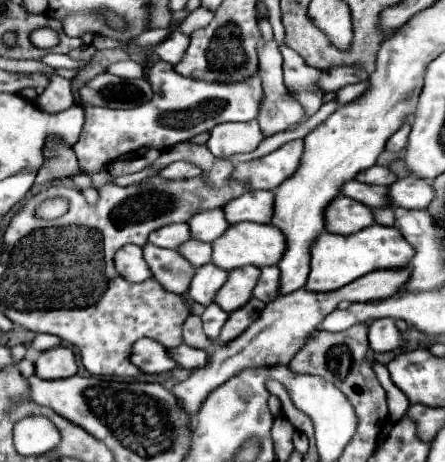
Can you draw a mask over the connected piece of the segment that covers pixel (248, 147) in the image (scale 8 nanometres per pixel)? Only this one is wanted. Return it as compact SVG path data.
M258 121L248 123L222 123L212 129L208 147L214 157L228 157L232 153L254 151L264 141Z

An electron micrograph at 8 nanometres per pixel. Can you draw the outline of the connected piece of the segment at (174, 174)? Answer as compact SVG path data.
M174 161L166 169L162 169L162 177L166 177L166 179L188 179L188 177L196 177L200 173L202 173L202 169L188 161Z

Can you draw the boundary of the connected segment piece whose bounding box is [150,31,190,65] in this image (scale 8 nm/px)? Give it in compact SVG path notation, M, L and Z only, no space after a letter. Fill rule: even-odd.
M172 31L166 41L158 43L158 45L154 45L154 47L150 47L150 49L154 49L154 53L156 53L160 59L176 65L176 63L182 59L184 51L188 49L188 43L190 43L190 37L186 37L186 33L182 33L182 31Z

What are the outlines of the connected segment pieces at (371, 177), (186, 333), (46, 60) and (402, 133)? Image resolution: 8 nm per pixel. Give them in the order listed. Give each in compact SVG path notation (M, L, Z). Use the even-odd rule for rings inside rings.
M374 165L374 167L366 169L366 171L360 171L356 175L356 179L362 181L362 183L372 183L372 185L392 185L396 181L396 175L390 173L388 167Z
M190 315L186 319L186 323L182 325L182 337L184 337L184 343L194 347L194 349L204 349L206 351L212 345L212 341L202 331L202 319L196 317L196 315Z
M48 53L48 55L44 55L42 59L40 59L44 65L48 65L48 67L52 67L52 69L60 69L60 67L64 67L64 69L80 69L84 63L80 63L80 61L74 61L74 59L70 59L68 55L58 55L58 53Z
M404 123L386 143L386 151L390 153L400 153L404 147L406 147L406 139L408 139L408 133L410 133L410 125Z

